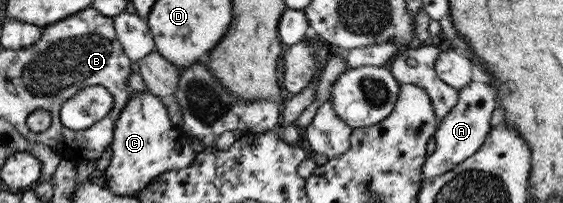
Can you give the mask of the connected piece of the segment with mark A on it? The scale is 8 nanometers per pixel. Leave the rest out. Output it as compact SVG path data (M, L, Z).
M471 82L459 92L457 104L439 121L434 135L436 147L432 155L428 156L424 162L422 182L430 181L433 177L454 169L454 166L466 161L480 149L490 132L492 111L496 109L497 101L495 89L486 83Z

